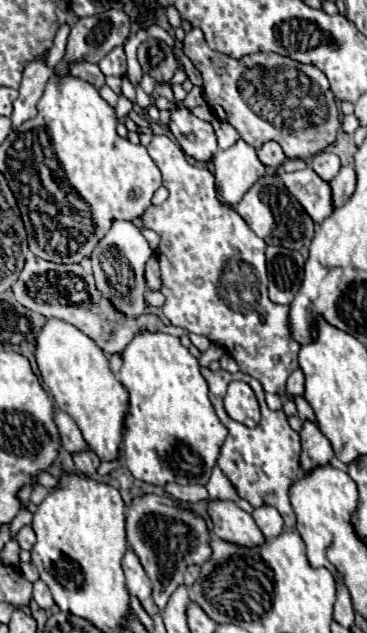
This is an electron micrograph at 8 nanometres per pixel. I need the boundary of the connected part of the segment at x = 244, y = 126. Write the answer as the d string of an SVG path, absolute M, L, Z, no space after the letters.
M192 27L186 31L184 37L184 55L194 63L194 67L202 75L202 89L204 89L204 99L214 111L214 115L222 121L228 121L238 135L260 149L266 141L274 139L282 145L284 153L288 159L308 159L314 157L318 151L328 147L340 129L340 119L338 119L338 101L334 101L334 95L330 93L328 79L326 75L314 67L314 65L302 65L298 61L292 61L290 57L282 57L276 53L252 53L240 59L232 59L224 53L212 51L204 39L204 33L198 27Z

